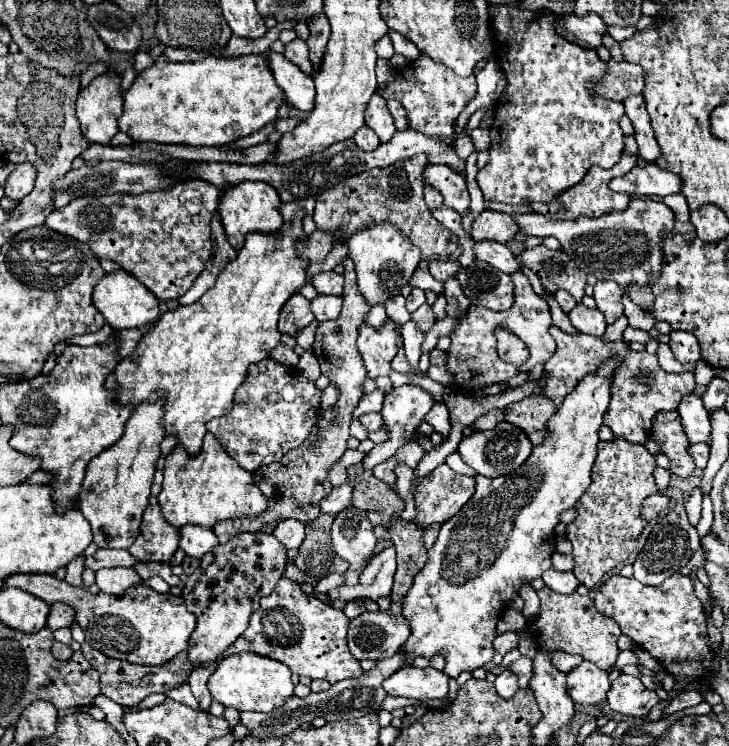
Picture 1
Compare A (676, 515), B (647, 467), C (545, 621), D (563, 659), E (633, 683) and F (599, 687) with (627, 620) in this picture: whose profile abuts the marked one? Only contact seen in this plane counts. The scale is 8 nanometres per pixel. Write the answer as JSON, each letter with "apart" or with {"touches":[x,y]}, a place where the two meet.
{"A":{"touches":[654,585]},"B":{"touches":[603,581]},"C":{"touches":[605,614]},"D":"apart","E":"apart","F":"apart"}

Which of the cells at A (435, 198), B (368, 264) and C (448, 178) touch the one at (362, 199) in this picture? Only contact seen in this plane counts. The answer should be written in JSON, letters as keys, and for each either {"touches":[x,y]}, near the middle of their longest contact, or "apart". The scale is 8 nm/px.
{"A":{"touches":[424,199]},"B":{"touches":[397,229]},"C":{"touches":[422,174]}}

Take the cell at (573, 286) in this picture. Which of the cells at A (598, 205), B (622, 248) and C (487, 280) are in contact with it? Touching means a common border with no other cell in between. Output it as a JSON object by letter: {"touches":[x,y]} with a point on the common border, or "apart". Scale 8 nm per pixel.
{"A":"apart","B":{"touches":[573,261]},"C":"apart"}

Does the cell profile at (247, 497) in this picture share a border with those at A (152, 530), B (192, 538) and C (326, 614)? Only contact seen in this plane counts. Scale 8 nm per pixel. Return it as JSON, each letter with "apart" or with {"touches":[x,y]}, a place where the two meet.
{"A":{"touches":[165,518]},"B":{"touches":[197,525]},"C":"apart"}

